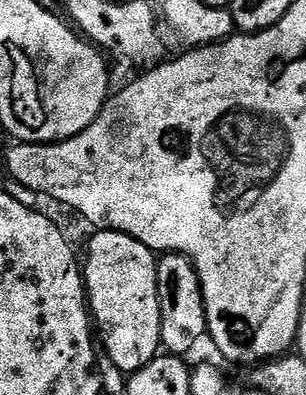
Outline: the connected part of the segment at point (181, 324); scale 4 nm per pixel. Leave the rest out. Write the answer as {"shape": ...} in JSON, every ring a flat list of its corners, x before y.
{"shape":[[164,253,156,264,158,301,160,302,160,341,169,355,187,356,208,333,204,294,196,267,185,255]]}

